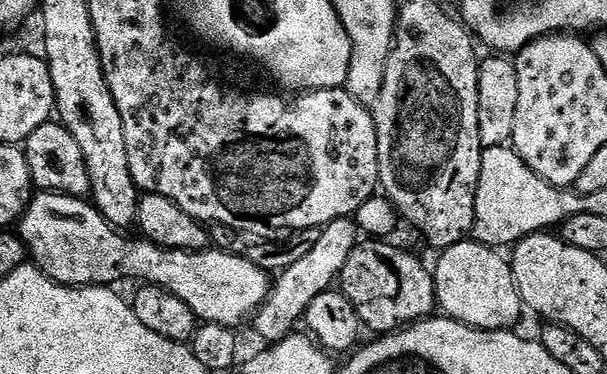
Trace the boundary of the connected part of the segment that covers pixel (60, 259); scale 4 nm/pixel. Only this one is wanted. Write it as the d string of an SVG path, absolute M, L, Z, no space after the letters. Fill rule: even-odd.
M39 192L26 203L18 223L17 230L23 242L27 245L30 261L39 267L45 276L52 278L63 286L106 286L114 287L114 282L122 278L143 278L149 286L160 286L168 290L177 300L185 300L195 313L200 323L221 324L239 328L243 321L250 319L258 310L260 303L267 299L267 293L273 285L268 271L257 268L257 264L249 264L236 254L227 254L218 248L205 250L166 250L157 244L144 240L142 237L126 238L126 233L120 232L105 220L100 210L95 209L90 201L72 198L70 194L54 192Z

